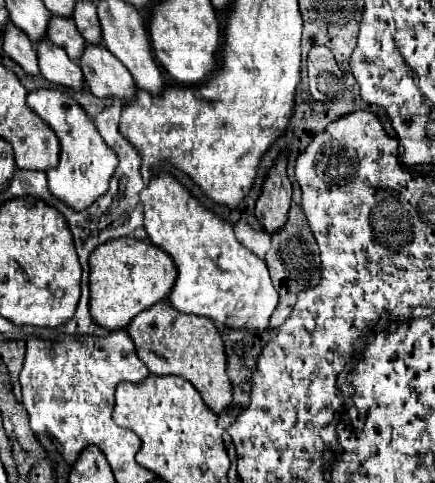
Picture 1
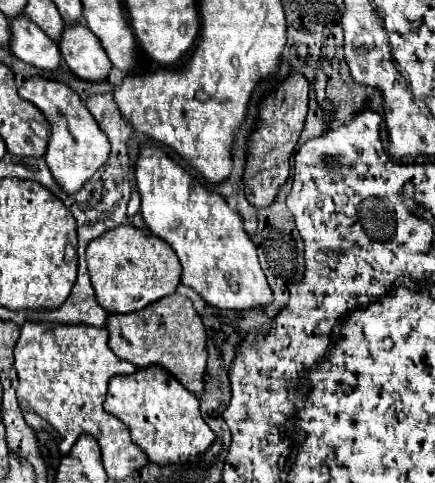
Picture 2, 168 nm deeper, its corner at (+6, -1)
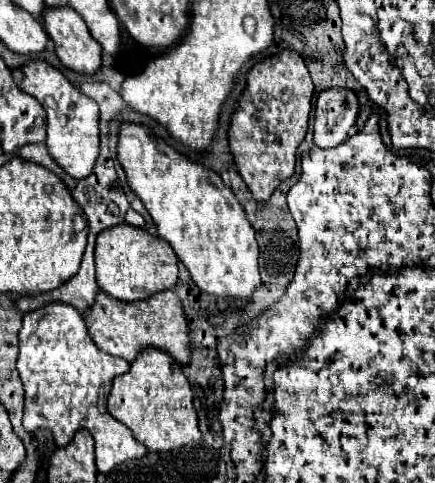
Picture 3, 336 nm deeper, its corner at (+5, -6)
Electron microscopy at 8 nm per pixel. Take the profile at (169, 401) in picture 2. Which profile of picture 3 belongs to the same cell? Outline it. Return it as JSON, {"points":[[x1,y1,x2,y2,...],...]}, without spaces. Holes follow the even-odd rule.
{"points":[[147,348,141,358,131,364,131,370,113,378,107,410,113,418,123,422,137,442,149,452,175,450,189,442,201,440,197,412,193,408,193,392,181,366,163,350]]}

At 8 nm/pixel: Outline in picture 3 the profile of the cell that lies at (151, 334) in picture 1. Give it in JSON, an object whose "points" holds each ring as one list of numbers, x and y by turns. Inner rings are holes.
{"points":[[99,290,93,308,85,314,87,328,95,340,95,344,117,358,125,358,133,362,145,348,153,346,157,350,165,350,171,358,185,368,191,358,191,336,185,312,181,310,181,300,175,292,157,292,141,302,121,302,113,300,105,292]]}

